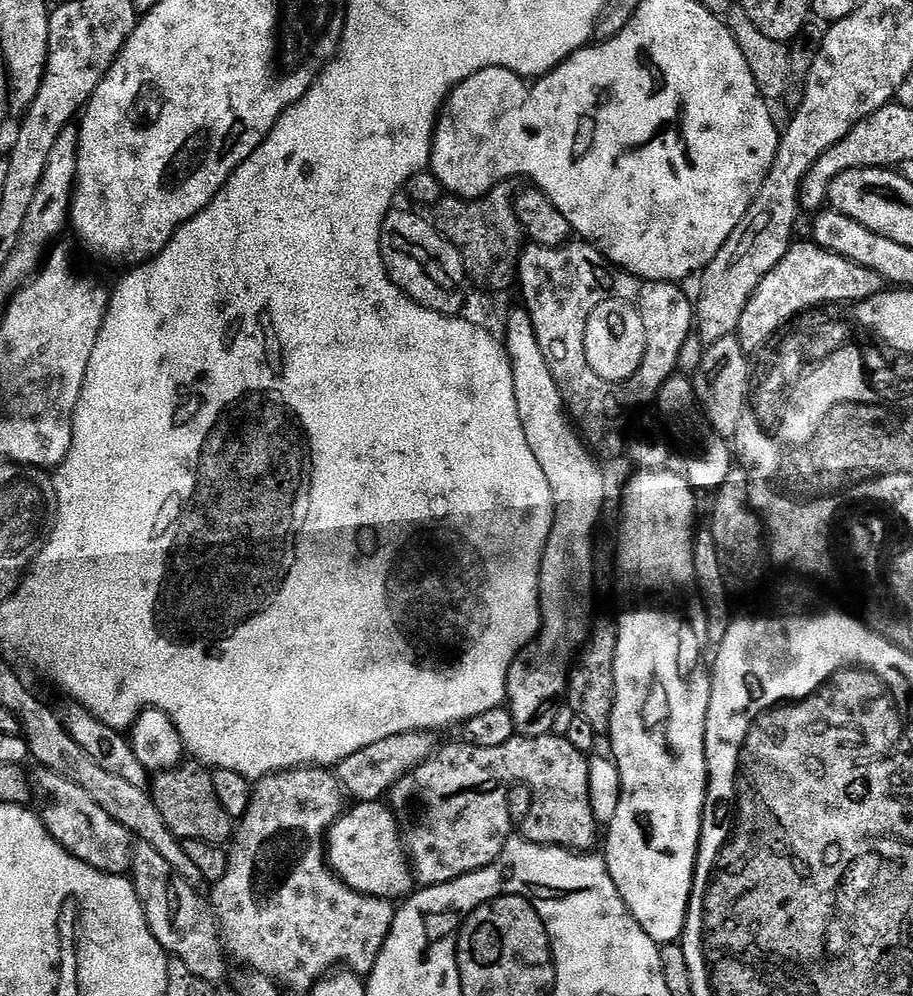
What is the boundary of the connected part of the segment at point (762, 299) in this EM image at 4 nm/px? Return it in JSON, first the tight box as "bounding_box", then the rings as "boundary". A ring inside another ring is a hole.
{"bounding_box":[734,242,885,354],"boundary":[[[814,242],[807,243],[793,243],[787,254],[781,257],[778,266],[774,266],[774,270],[762,278],[750,302],[746,302],[746,310],[742,310],[742,318],[734,333],[746,354],[758,351],[787,320],[795,321],[801,314],[821,306],[844,306],[849,302],[865,300],[885,287],[884,277],[876,272],[835,256]]]}

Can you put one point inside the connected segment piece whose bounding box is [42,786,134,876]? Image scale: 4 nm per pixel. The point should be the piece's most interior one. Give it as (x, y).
(78, 824)

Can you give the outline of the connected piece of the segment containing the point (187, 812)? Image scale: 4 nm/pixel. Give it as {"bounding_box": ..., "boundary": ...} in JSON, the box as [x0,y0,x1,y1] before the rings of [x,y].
{"bounding_box":[150,766,234,846],"boundary":[[[181,766],[161,772],[151,781],[150,795],[158,814],[162,816],[162,822],[166,822],[166,826],[181,842],[197,840],[220,846],[231,841],[234,821],[228,817],[226,810],[222,810],[214,794],[212,772],[204,766],[188,767]]]}

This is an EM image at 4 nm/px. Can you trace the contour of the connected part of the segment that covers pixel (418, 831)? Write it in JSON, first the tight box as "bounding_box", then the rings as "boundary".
{"bounding_box":[390,734,598,885],"boundary":[[[549,734],[547,736],[513,736],[510,742],[505,742],[502,746],[493,746],[482,750],[482,746],[470,746],[463,742],[448,744],[439,749],[435,756],[431,756],[422,766],[415,768],[410,774],[406,774],[397,782],[390,793],[390,807],[396,814],[396,821],[400,823],[400,835],[404,841],[404,847],[410,857],[410,863],[414,869],[414,876],[421,885],[445,884],[451,880],[457,880],[459,876],[465,876],[471,872],[477,872],[490,865],[503,854],[504,846],[510,839],[508,827],[512,824],[512,816],[508,813],[508,799],[512,796],[511,784],[521,784],[528,791],[528,813],[524,816],[524,832],[533,844],[543,844],[545,846],[555,846],[567,848],[576,854],[584,854],[596,840],[596,827],[598,821],[592,803],[590,802],[590,774],[588,773],[589,757],[583,752],[579,752],[575,744],[571,744],[563,735]]]}

